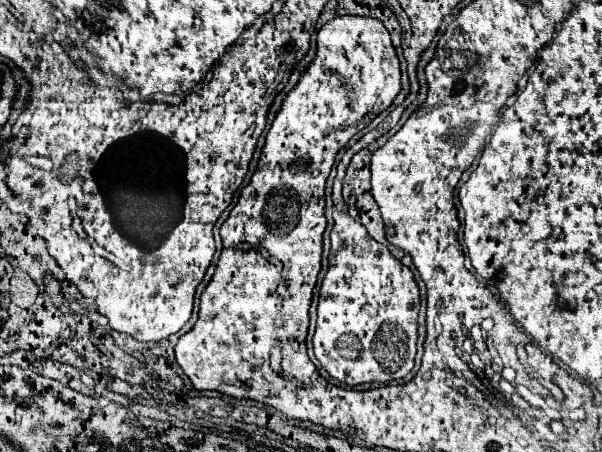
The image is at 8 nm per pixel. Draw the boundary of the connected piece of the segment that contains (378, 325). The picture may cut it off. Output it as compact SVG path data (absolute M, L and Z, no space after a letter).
M375 128L366 133L360 141L356 141L342 157L337 166L337 174L333 183L332 200L334 202L332 229L332 251L330 251L330 267L320 287L320 303L318 303L318 323L314 333L314 355L320 365L330 373L330 377L338 379L342 385L354 387L360 383L388 383L406 377L414 367L416 355L416 339L418 339L418 285L414 281L412 271L396 261L390 251L374 241L362 223L354 221L348 212L340 211L337 205L342 201L342 181L346 169L356 151L360 151L373 143L389 129Z

